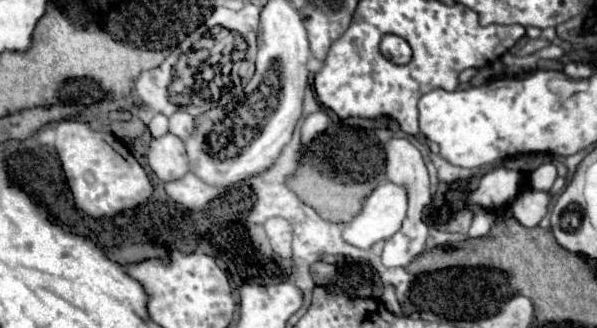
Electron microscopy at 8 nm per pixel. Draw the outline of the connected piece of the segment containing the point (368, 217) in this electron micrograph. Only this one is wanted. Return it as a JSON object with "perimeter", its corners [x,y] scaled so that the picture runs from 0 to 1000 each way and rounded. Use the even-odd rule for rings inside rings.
{"perimeter":[[[650,552],[637,570],[630,570],[620,601],[613,601],[613,613],[606,625],[606,643],[576,692],[573,729],[580,741],[593,747],[596,759],[615,765],[623,747],[653,729],[673,692],[677,662],[680,662],[680,576]]]}

